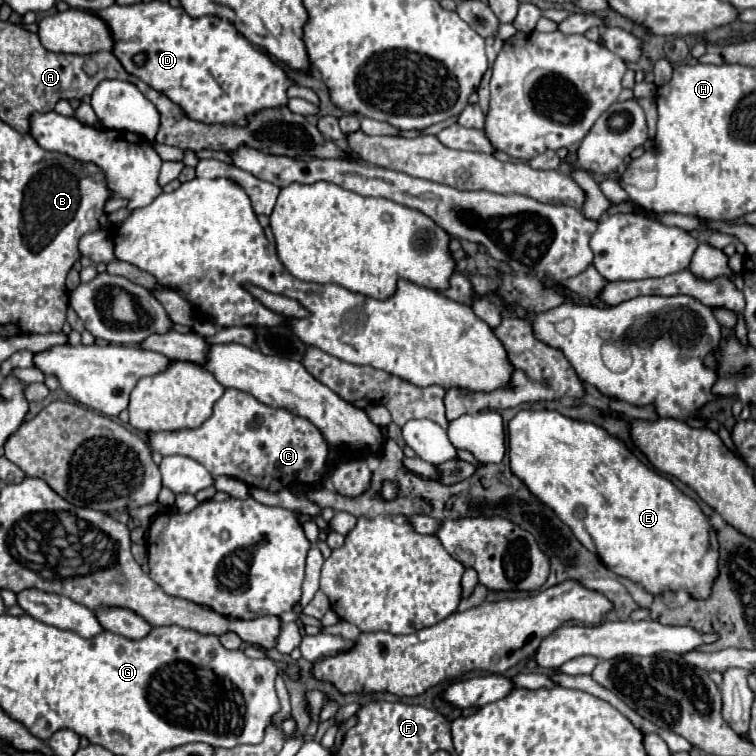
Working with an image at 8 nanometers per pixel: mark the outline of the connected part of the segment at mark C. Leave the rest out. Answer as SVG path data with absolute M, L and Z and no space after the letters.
M228 388L214 404L212 416L194 430L150 434L150 448L162 456L182 454L202 466L212 476L232 476L248 486L280 492L292 484L314 486L328 468L328 444L320 430L306 418L284 408L270 408L254 396Z

